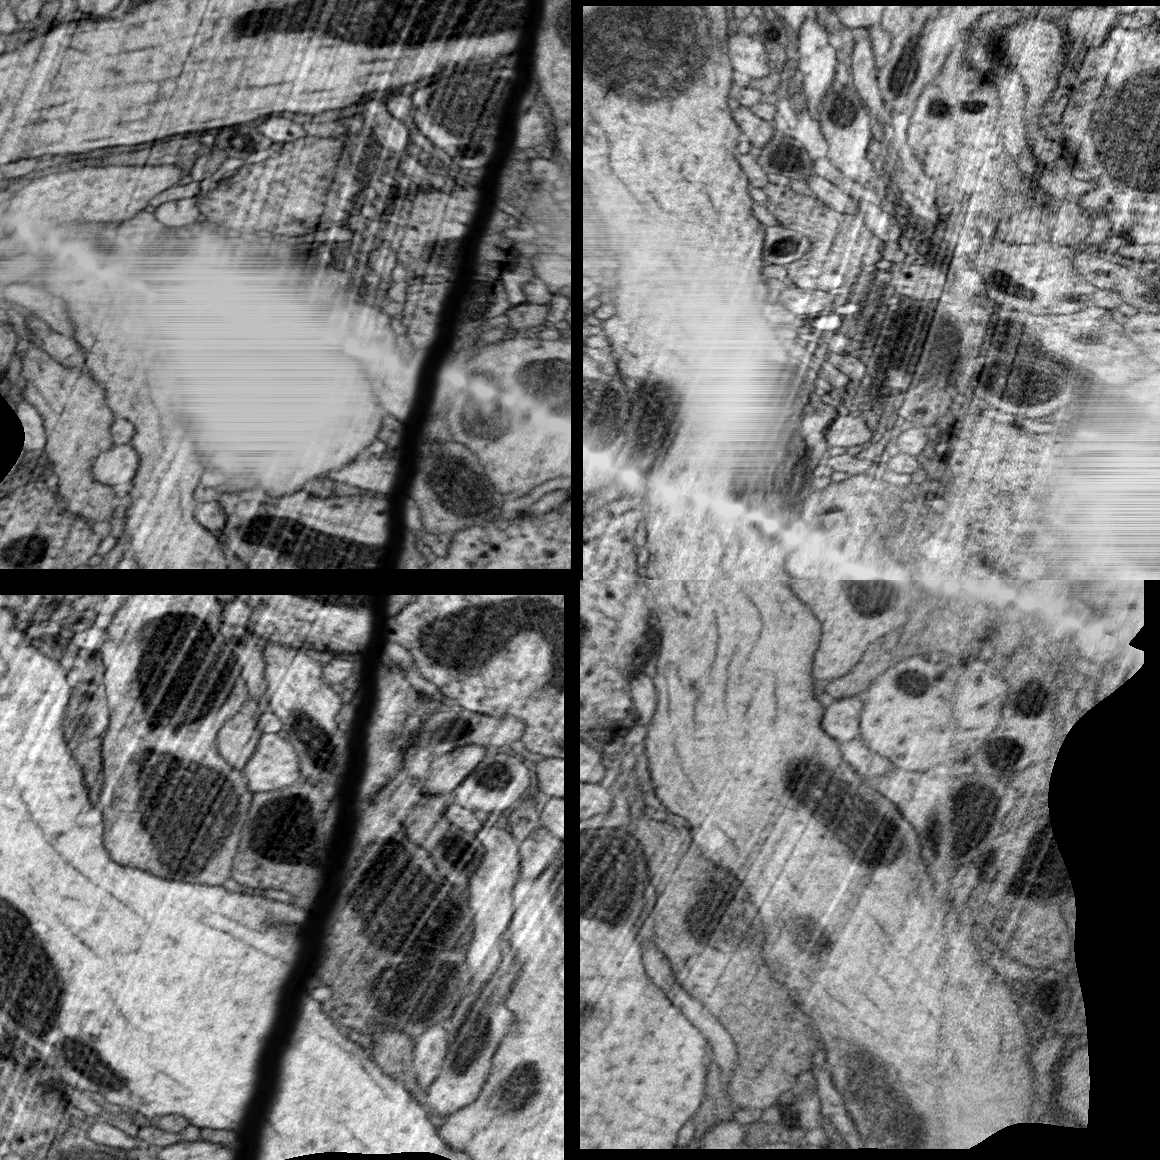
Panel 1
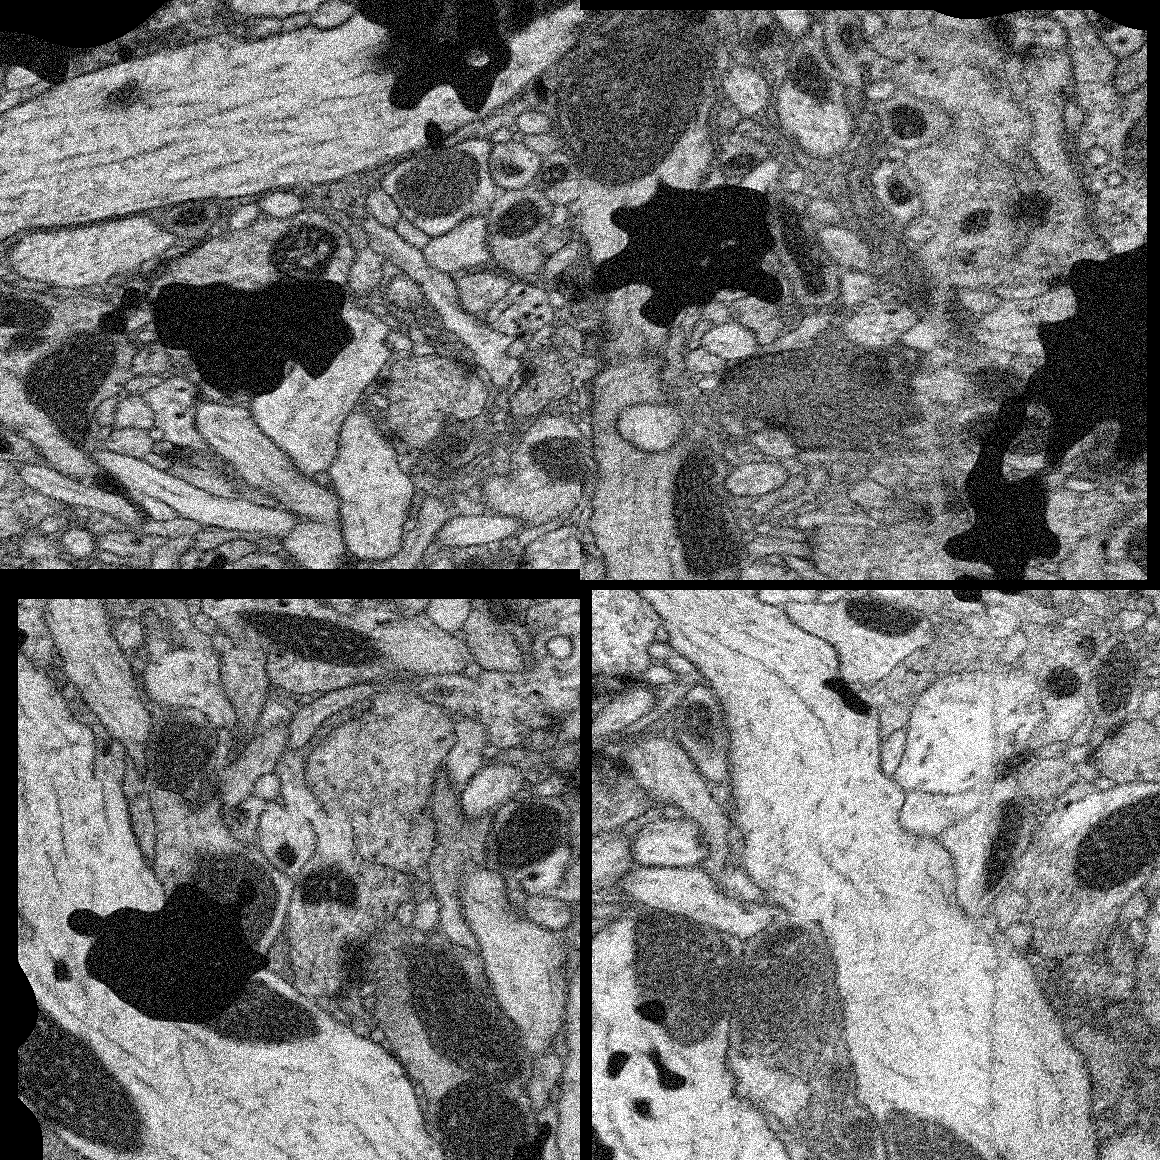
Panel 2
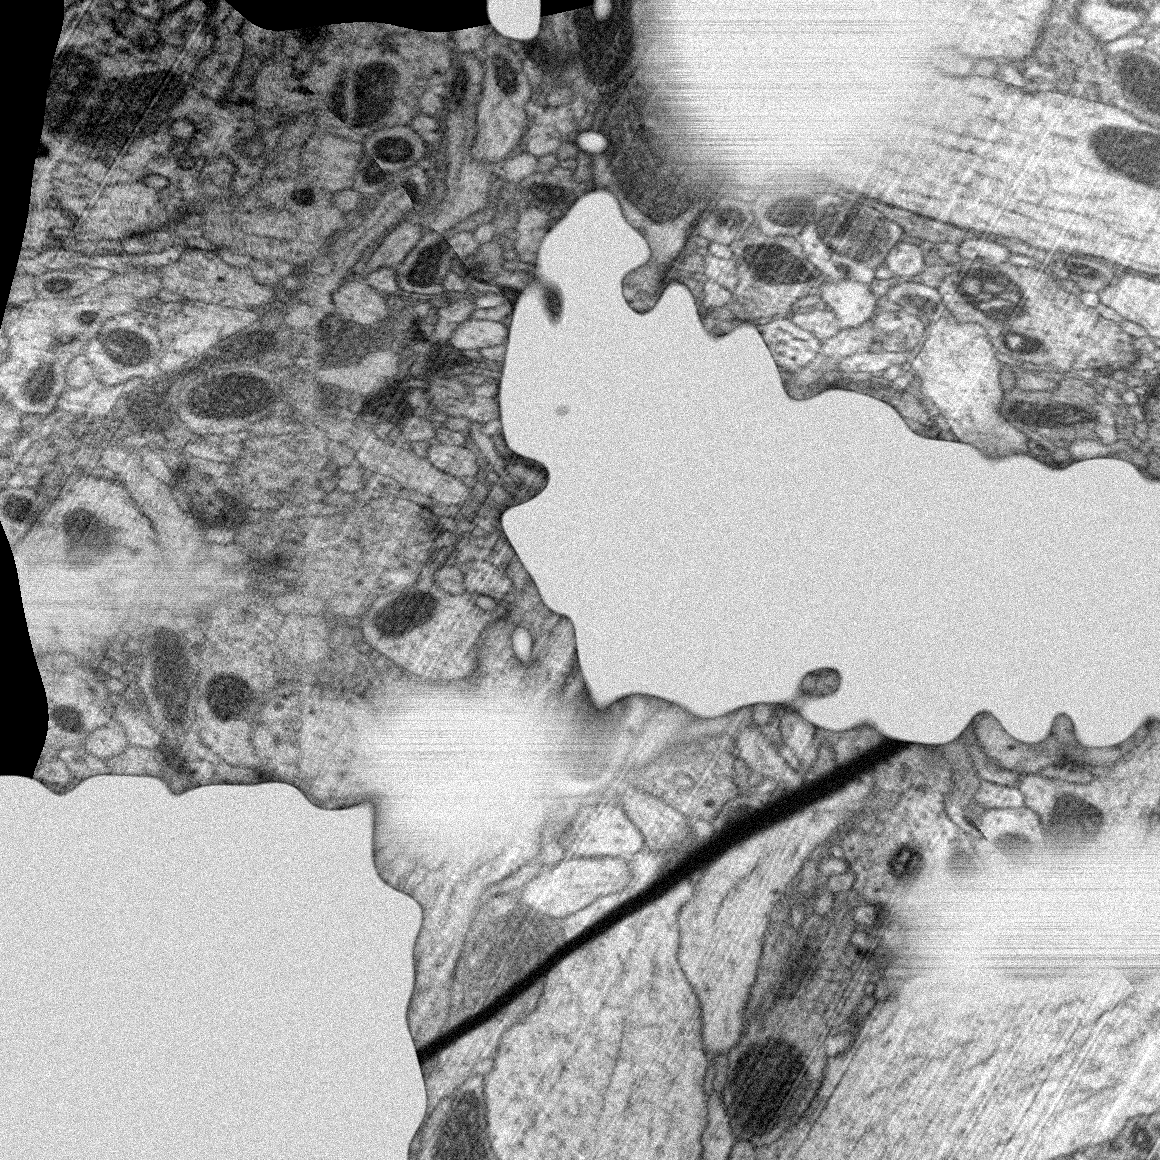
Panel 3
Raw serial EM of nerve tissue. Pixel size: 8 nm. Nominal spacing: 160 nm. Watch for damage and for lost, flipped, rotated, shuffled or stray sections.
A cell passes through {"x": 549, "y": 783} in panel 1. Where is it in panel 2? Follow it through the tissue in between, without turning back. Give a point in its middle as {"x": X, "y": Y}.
{"x": 674, "y": 844}

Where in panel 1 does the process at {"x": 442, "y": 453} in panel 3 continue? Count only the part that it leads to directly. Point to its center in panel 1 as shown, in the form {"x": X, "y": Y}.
{"x": 846, "y": 431}

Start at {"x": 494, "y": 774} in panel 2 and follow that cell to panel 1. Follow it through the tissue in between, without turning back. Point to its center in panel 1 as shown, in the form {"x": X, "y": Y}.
{"x": 453, "y": 767}

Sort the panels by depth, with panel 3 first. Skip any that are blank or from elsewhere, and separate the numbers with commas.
3, 2, 1

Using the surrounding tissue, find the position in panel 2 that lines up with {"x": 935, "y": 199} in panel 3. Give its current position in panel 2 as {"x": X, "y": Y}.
{"x": 352, "y": 148}

